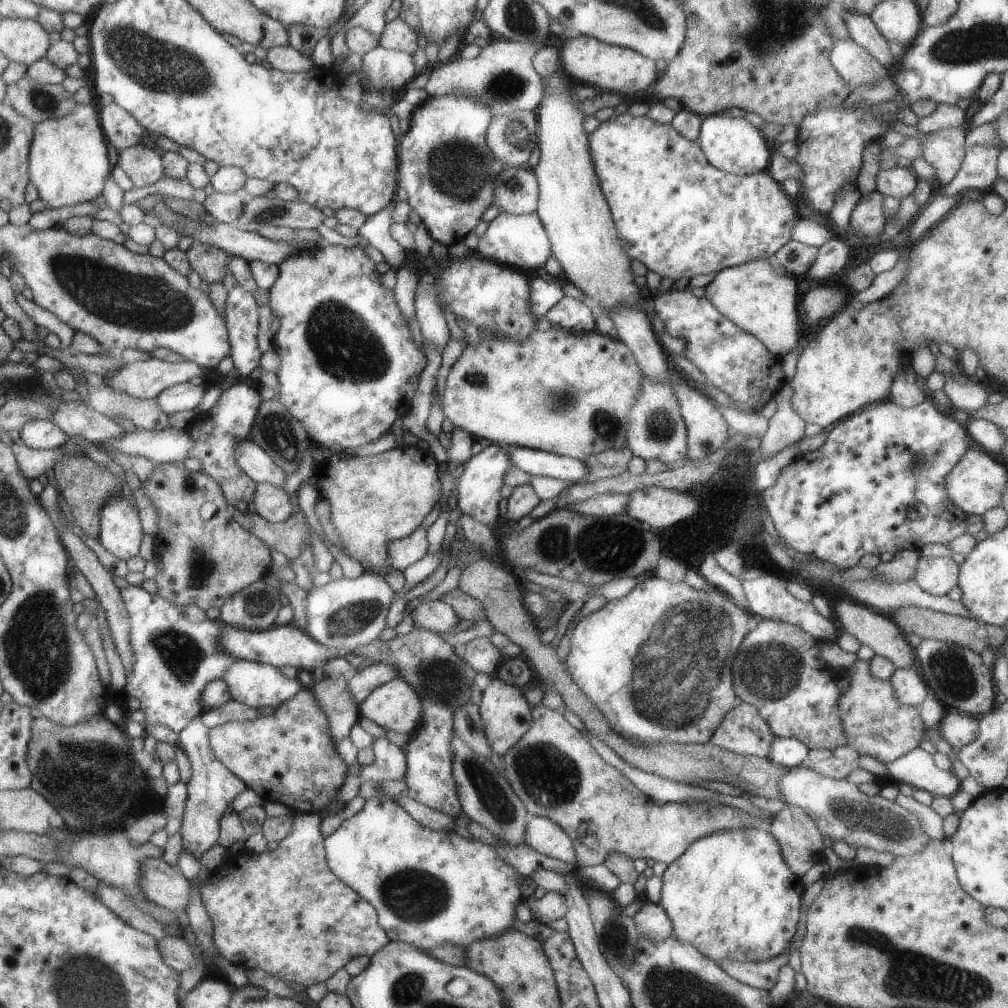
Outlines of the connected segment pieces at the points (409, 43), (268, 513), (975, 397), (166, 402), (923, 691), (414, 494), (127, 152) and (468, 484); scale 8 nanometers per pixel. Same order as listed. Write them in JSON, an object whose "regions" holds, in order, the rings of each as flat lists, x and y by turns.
{"regions":[[[399,17,384,24,378,36,378,45,384,49,401,51,411,56,418,49,416,34]],[[265,482,255,483,255,492,251,500,255,506,255,514,270,523,283,522,291,516,289,496,277,486]],[[975,378,967,379,963,386,956,381,944,382,942,390,955,408,967,413,979,410,987,404,988,394]],[[185,383,177,384,165,390,154,397,155,404,163,410,165,415,186,410,193,410,205,394,204,386,197,386]],[[915,663,907,668,896,668,889,679,896,699,908,707,916,707,925,697,931,695]],[[413,446,365,457,340,452,315,464,315,488,319,498,328,501,330,522,343,545,341,552,358,562,363,573,384,576,393,569,387,560,387,542,411,535,433,510,441,494,439,468,430,451]],[[137,143,117,153,116,164,126,172,135,188,152,185,163,176,162,158,157,151]],[[491,443,487,448,479,449,475,456,471,456,467,462,463,464,463,472,459,478,455,479,457,484,457,508,461,514,469,514,473,516,477,522,485,524,491,528,497,522,499,506,501,500,499,490,503,482,503,474,512,466,507,458,507,450]]]}

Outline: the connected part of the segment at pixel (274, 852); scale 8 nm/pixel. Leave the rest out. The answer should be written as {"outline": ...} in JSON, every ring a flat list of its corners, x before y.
{"outline":[[297,813,294,816,292,831,278,842,278,847,267,850,264,853,252,853,245,851,243,853,233,854,228,858,225,866,219,867,209,875,209,882,202,887,199,892,202,904,212,922,212,934,215,948,232,965,247,968,261,968,263,972,277,976,284,983,297,982,301,986,311,986,317,982,325,982,335,971,344,968,345,963,355,957,370,957,379,948,387,944,390,940,388,934,379,926,376,910,366,900,363,900,352,888,349,888,344,882,341,882,332,872,326,863,324,836,319,830,321,822,317,813]]}

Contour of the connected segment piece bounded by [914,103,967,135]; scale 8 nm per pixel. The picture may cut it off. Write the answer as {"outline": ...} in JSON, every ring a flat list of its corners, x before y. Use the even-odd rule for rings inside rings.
{"outline":[[941,103,936,105,928,116,919,117,914,126,922,135,925,135,949,127,961,128,965,124,965,118,967,118,967,114,957,105]]}

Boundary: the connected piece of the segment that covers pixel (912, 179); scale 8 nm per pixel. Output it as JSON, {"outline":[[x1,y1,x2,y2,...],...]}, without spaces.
{"outline":[[893,167,889,170,879,169,875,177,876,189,884,197,897,200,911,195,915,190,918,177,909,167]]}

